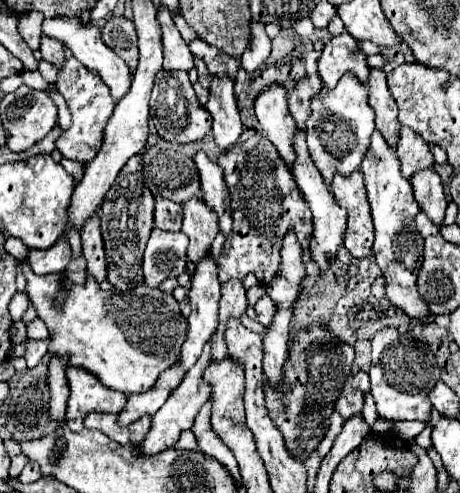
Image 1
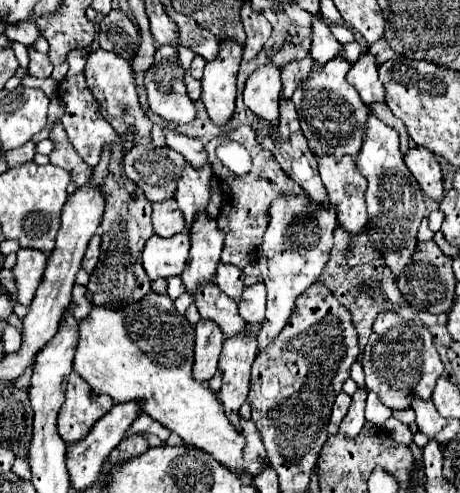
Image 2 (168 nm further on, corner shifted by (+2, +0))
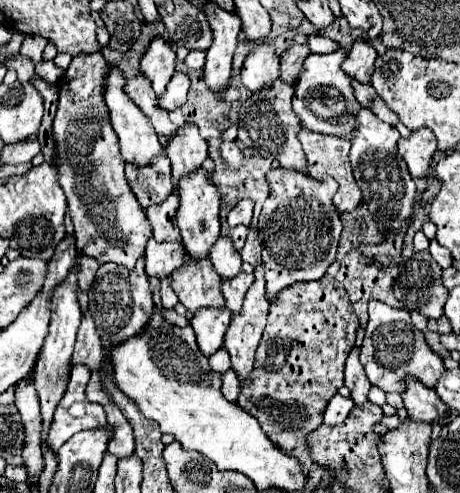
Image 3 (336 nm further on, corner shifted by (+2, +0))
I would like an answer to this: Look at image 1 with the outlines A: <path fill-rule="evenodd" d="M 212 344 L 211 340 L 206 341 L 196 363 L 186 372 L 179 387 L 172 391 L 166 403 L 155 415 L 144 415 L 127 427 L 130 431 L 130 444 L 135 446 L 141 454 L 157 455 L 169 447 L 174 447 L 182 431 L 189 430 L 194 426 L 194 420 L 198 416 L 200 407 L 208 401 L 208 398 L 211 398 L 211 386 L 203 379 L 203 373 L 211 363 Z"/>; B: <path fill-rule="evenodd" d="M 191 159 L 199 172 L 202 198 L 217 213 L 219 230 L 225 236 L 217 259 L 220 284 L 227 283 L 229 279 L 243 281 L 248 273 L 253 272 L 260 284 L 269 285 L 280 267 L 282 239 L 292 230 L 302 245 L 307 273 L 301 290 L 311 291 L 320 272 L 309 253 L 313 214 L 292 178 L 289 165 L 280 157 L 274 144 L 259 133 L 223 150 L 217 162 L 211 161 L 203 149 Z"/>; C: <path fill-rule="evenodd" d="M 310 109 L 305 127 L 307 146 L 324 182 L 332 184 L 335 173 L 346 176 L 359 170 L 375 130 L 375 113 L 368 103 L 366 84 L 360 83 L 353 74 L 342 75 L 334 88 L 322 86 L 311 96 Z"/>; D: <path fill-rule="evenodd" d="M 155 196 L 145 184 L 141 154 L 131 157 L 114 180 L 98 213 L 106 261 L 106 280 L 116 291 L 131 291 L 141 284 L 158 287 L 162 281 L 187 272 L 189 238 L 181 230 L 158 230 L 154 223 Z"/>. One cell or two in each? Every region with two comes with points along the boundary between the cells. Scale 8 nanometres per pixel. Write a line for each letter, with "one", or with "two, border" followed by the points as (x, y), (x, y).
A: two, border (151, 416), (149, 430), (142, 440), (134, 445)
B: two, border (217, 162), (223, 171), (223, 178), (230, 197), (229, 206), (232, 224), (226, 236)
C: one
D: two, border (154, 225), (147, 238), (142, 255), (143, 283)

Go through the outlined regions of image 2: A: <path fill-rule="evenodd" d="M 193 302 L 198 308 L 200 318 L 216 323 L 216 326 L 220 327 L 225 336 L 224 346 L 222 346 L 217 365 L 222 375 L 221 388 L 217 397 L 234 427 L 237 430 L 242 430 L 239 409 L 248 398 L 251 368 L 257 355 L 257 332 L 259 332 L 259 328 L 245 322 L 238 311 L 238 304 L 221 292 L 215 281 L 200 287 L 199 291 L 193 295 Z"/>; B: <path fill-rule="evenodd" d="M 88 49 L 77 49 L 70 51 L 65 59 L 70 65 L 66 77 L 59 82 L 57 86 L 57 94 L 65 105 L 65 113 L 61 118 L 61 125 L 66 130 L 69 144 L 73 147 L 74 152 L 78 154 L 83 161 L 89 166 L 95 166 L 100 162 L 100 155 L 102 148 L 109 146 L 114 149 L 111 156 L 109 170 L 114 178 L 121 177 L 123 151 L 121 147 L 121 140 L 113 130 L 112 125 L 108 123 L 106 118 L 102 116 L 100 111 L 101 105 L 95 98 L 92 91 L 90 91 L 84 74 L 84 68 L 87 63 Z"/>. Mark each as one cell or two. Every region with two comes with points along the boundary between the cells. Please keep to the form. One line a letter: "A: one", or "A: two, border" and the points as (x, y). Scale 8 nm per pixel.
A: two, border (247, 324), (246, 330), (242, 333), (225, 338)
B: one

